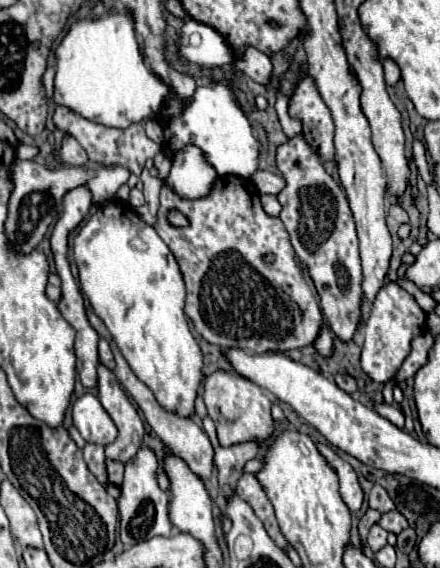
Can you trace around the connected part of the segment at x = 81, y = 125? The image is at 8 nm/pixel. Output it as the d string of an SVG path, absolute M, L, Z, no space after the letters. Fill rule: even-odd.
M56 107L54 123L60 131L72 135L84 147L92 163L98 163L104 167L120 163L118 145L120 145L122 129L92 123L90 119L76 115L68 107Z

